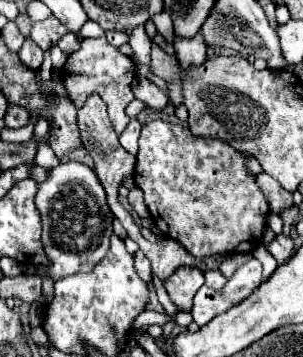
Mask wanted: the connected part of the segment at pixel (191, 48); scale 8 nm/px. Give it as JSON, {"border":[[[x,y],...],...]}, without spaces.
{"border":[[[197,34],[191,40],[175,38],[173,48],[175,48],[175,56],[177,56],[177,60],[179,60],[183,70],[187,70],[189,66],[199,66],[207,58],[207,46],[203,44],[203,36],[201,34]]]}

